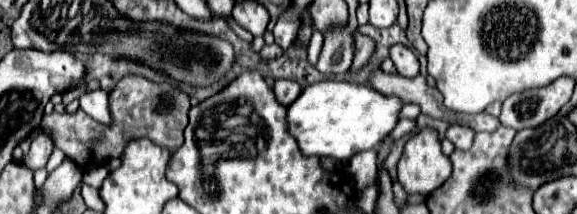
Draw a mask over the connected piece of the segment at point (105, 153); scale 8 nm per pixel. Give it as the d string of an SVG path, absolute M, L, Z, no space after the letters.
M126 74L108 92L112 124L100 124L86 112L76 110L74 114L46 114L40 122L40 130L46 132L54 146L60 148L82 172L96 166L104 166L110 158L120 158L128 140L150 136L154 144L160 144L174 152L184 142L184 128L188 124L190 96L170 82L152 82L140 74Z

